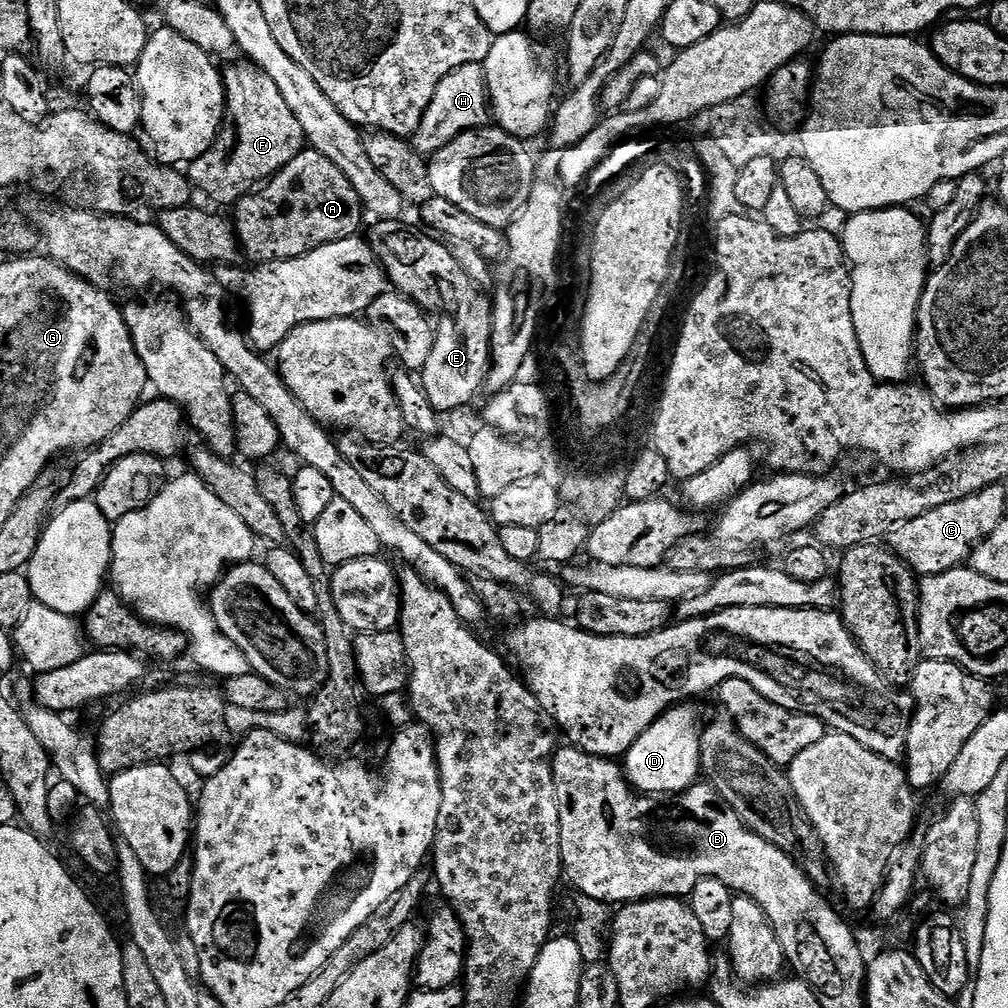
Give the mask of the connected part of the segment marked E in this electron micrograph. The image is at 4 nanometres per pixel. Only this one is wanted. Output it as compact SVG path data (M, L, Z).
M382 220L373 225L370 243L374 254L380 259L380 265L384 268L389 285L401 296L414 301L425 312L429 314L440 312L440 324L438 320L434 350L430 350L430 358L426 358L422 383L425 394L428 395L437 412L441 414L456 412L459 408L466 407L479 394L480 388L482 392L488 379L488 370L492 363L493 305L492 308L488 305L487 298L480 293L483 291L475 280L468 277L466 270L461 266L457 253L445 243L428 234L419 236L416 232L403 232L399 228L401 225L394 220Z

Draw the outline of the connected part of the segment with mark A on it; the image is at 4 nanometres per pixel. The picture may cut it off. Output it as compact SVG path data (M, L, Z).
M311 150L297 154L277 176L236 201L234 211L236 239L240 241L241 249L247 255L249 252L256 262L289 260L302 254L310 254L310 250L318 250L318 246L357 235L361 231L360 223L366 219L364 205L360 203L358 190L350 186L350 178L346 178L346 174L342 174L342 170L338 170L338 166L330 162L330 158Z

